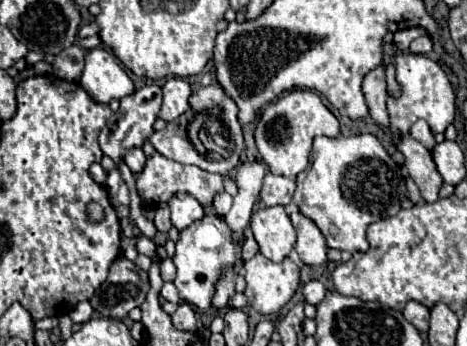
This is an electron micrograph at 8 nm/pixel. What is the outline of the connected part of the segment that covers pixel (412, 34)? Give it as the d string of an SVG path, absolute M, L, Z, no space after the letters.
M403 29L403 31L397 31L395 33L395 47L399 51L407 51L409 49L409 43L419 37L419 35L425 35L427 31L425 29Z

